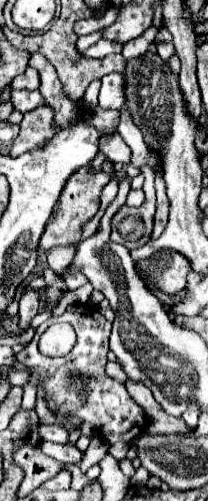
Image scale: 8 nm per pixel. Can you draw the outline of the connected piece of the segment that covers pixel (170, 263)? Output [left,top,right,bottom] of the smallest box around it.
[139,250,191,294]

